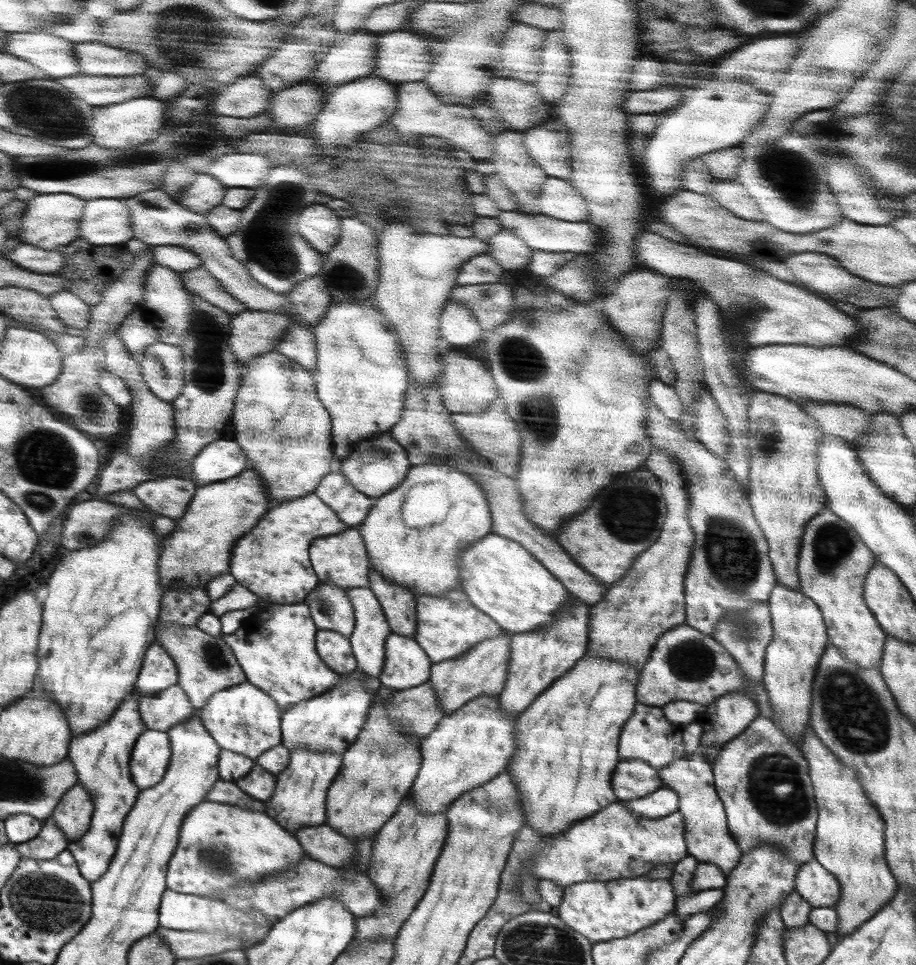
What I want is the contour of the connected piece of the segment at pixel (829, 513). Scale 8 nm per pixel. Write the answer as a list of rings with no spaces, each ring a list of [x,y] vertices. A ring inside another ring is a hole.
[[[824,506],[818,516],[812,517],[806,523],[799,554],[800,589],[802,593],[812,598],[812,601],[816,602],[823,611],[830,644],[839,648],[844,657],[848,657],[852,663],[860,665],[865,670],[881,666],[883,647],[886,645],[888,636],[881,627],[879,620],[875,618],[875,614],[867,606],[866,595],[864,594],[864,583],[875,561],[875,553],[859,537],[854,527],[851,527],[828,506]]]

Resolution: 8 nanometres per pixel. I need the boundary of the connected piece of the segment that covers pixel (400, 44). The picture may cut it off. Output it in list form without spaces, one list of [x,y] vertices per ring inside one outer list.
[[[390,32],[376,36],[376,66],[371,76],[392,82],[414,82],[430,73],[430,48],[417,33]]]

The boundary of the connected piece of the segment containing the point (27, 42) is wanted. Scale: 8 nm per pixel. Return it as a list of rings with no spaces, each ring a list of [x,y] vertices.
[[[46,31],[10,33],[6,50],[18,58],[33,62],[54,78],[80,75],[82,66],[76,56],[77,43]]]

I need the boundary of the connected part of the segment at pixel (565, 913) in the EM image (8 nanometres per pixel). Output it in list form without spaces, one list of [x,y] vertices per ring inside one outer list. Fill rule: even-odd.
[[[621,878],[606,882],[584,881],[566,887],[562,902],[555,908],[572,929],[586,935],[590,942],[601,943],[624,938],[654,925],[675,908],[676,894],[669,879]]]

